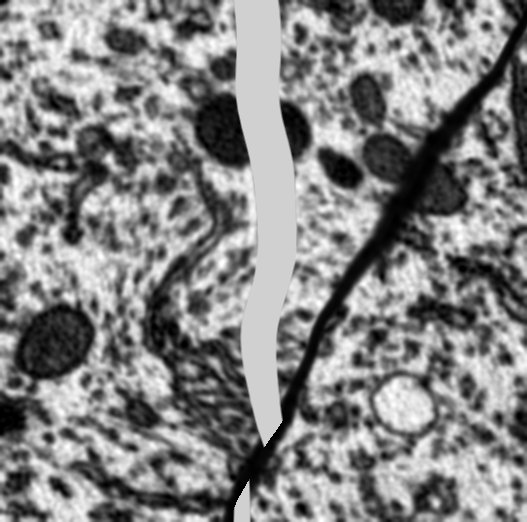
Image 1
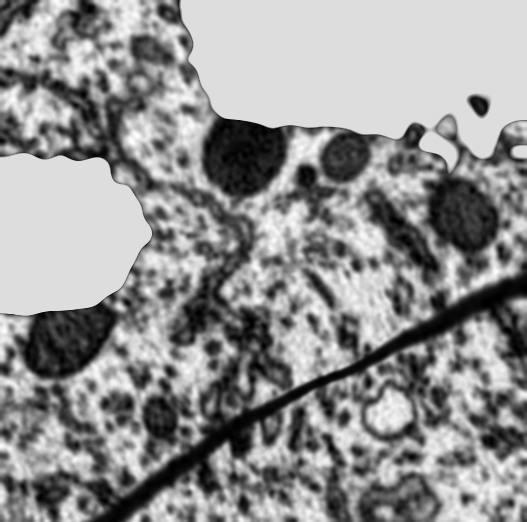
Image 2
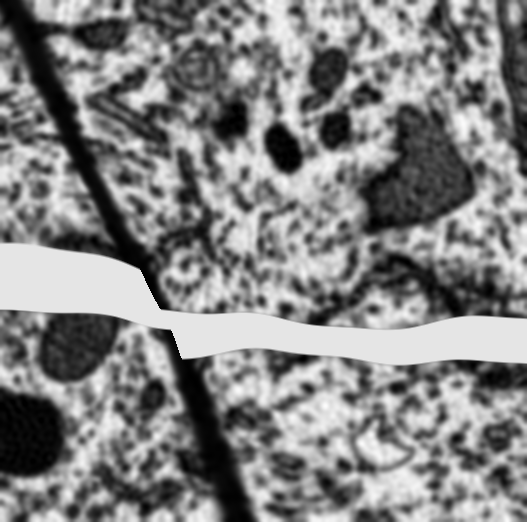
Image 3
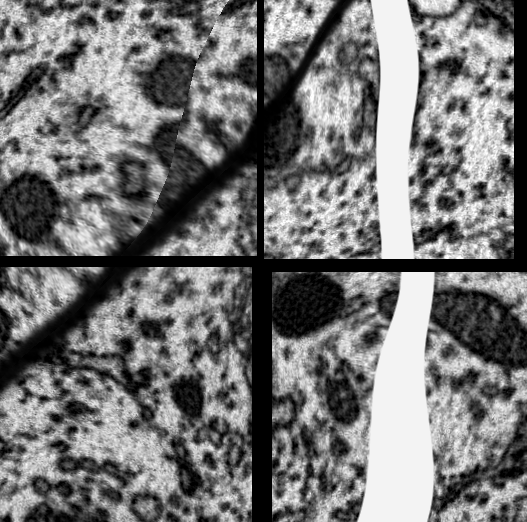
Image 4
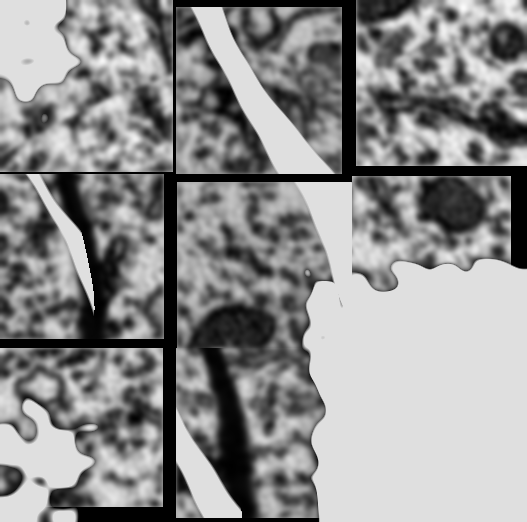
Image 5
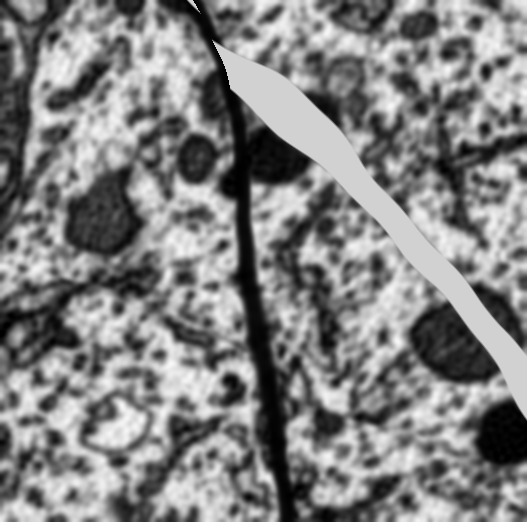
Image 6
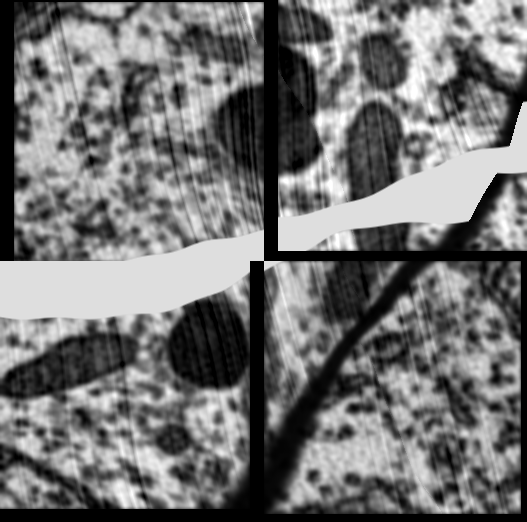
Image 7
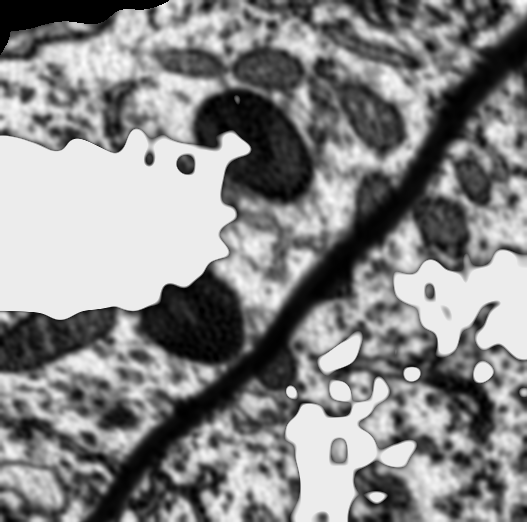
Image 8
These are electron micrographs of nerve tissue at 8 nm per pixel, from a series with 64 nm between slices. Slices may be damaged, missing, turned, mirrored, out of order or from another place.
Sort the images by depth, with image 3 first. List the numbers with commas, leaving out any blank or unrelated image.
3, 6, 1, 2, 5, 4, 7, 8

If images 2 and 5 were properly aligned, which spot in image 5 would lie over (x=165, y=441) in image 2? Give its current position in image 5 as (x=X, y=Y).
(x=508, y=60)

